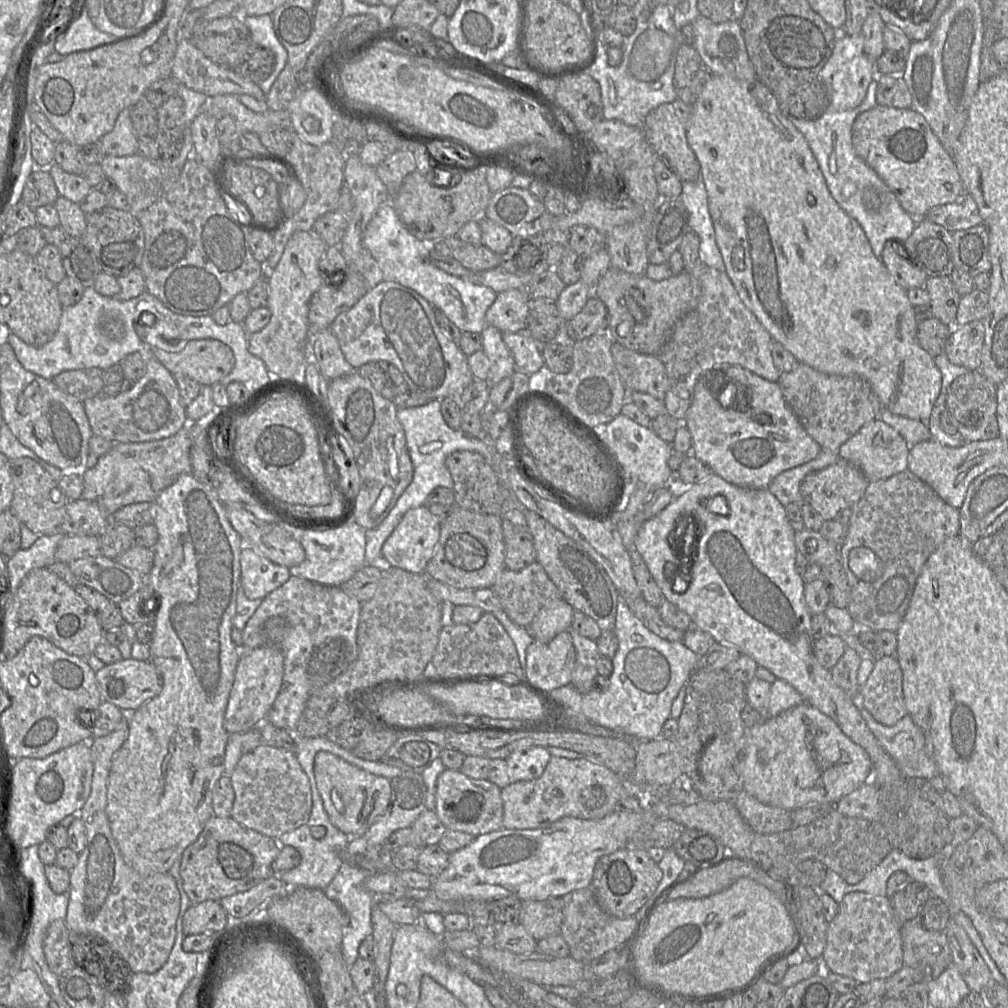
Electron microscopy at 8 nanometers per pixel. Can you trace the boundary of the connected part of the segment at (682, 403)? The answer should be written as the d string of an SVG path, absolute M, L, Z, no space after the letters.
M701 265L696 274L702 290L700 300L696 308L677 322L667 342L657 354L669 378L669 389L663 404L666 413L679 423L684 420L686 411L692 402L696 383L707 372L718 371L721 367L738 365L770 382L777 382L781 374L773 362L771 354L773 339L770 333L745 306L727 273Z

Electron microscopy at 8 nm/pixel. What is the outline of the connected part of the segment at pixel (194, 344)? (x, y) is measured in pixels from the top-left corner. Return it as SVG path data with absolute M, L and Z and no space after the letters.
M216 339L192 340L176 353L149 349L174 376L187 376L202 386L219 383L235 365L231 348Z

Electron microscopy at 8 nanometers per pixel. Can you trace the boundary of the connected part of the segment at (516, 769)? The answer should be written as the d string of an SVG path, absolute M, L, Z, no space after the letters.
M531 746L511 753L506 758L510 782L538 779L550 759L548 750L541 746Z

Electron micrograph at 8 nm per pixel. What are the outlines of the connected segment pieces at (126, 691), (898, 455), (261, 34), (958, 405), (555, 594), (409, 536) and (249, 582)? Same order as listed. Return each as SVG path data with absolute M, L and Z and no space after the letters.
M121 659L95 672L102 701L130 714L161 691L161 679L148 660Z
M875 419L865 424L857 433L844 442L838 449L838 456L857 466L871 482L887 479L907 470L910 449L906 440L897 430L881 419Z
M271 15L242 16L242 21L249 30L251 43L269 49L275 57L273 71L264 81L258 84L266 96L286 64L287 51L276 38Z
M970 370L951 383L946 398L946 409L957 420L958 434L966 441L984 441L1000 436L996 389L997 385L990 381L981 370Z
M537 561L522 570L505 569L491 587L498 597L502 610L519 626L529 628L532 620L547 601L561 598L559 591L541 564Z
M428 506L408 510L382 546L382 562L411 573L425 573L440 537L440 523L430 513Z
M251 546L240 553L240 586L248 599L265 598L291 576L290 568L278 565Z

